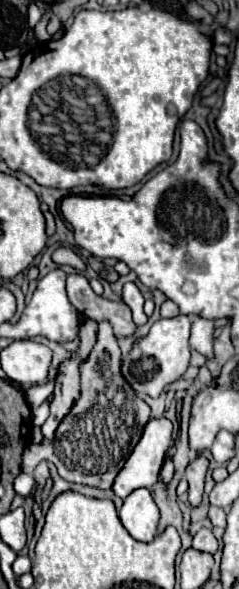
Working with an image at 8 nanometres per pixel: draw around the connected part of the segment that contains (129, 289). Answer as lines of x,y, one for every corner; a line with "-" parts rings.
133,282
123,284
123,296
121,296
121,300
131,308
133,322
135,322
137,326
141,326
141,324
147,322
147,316
145,316
145,312
143,312
143,302
145,302
145,300
143,300
139,288
137,288

